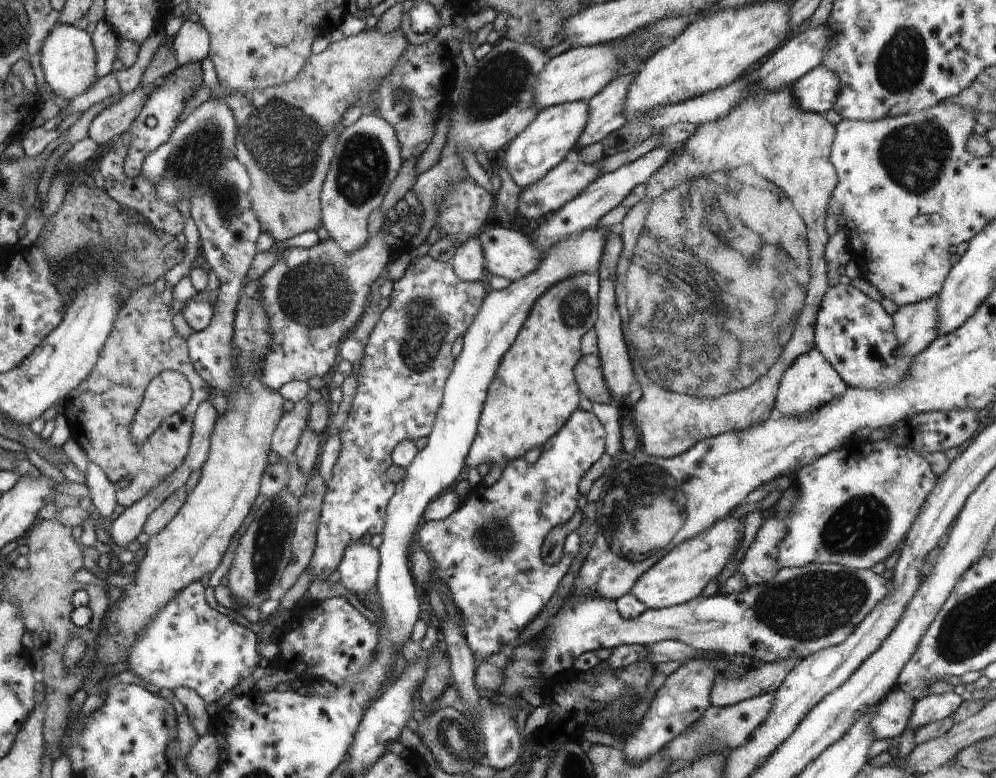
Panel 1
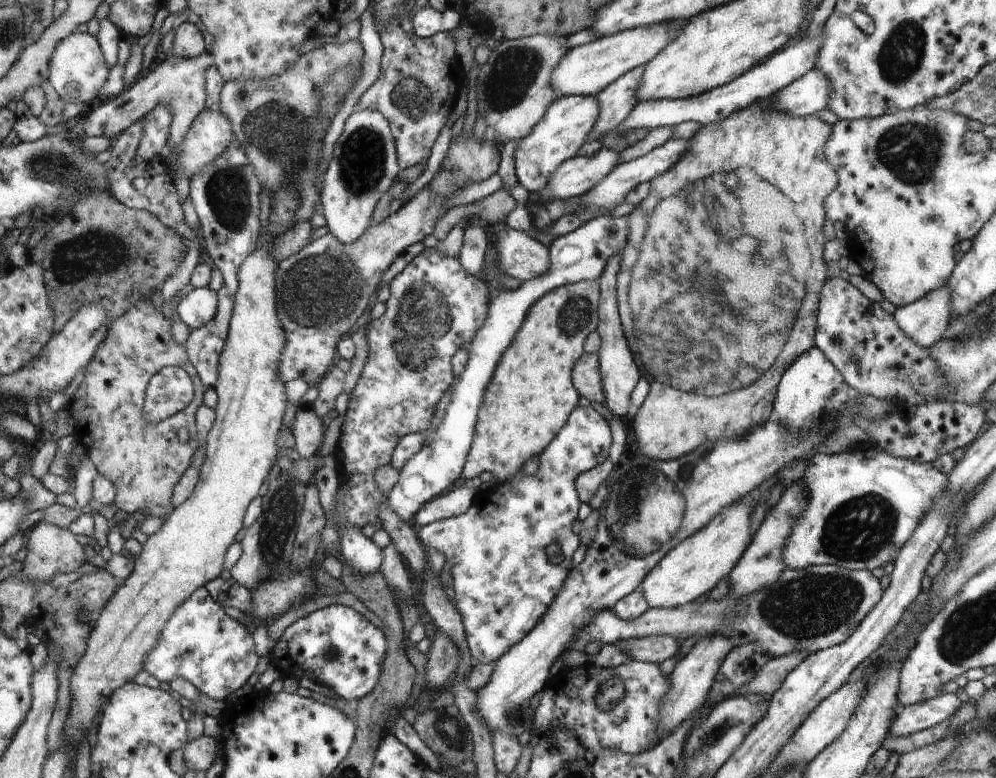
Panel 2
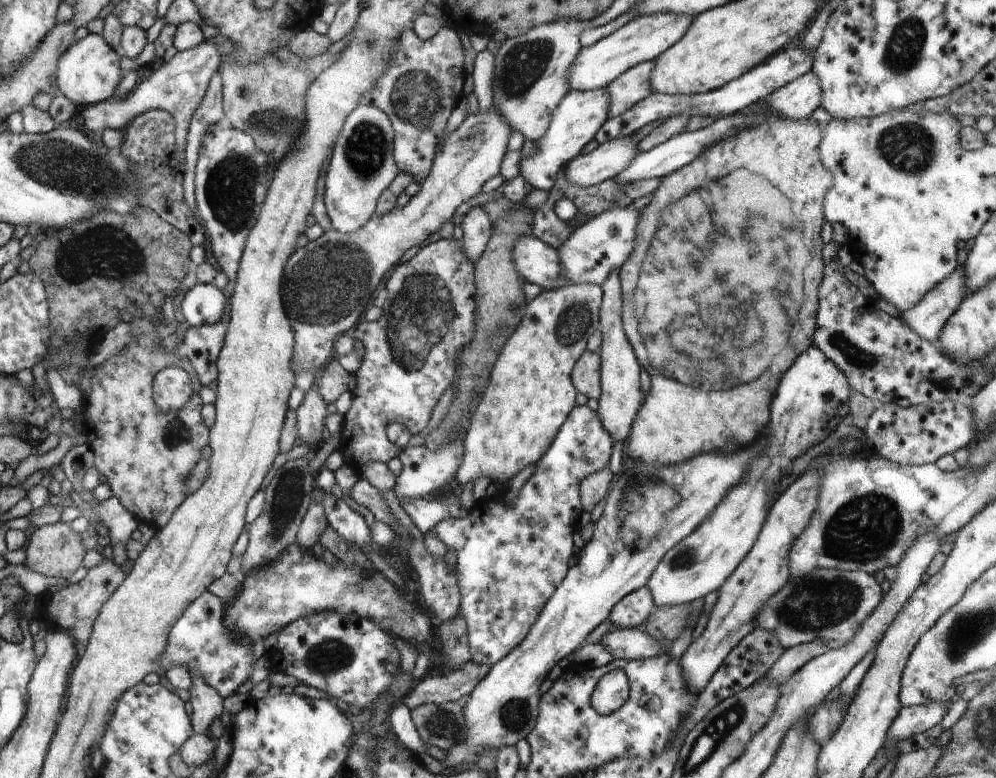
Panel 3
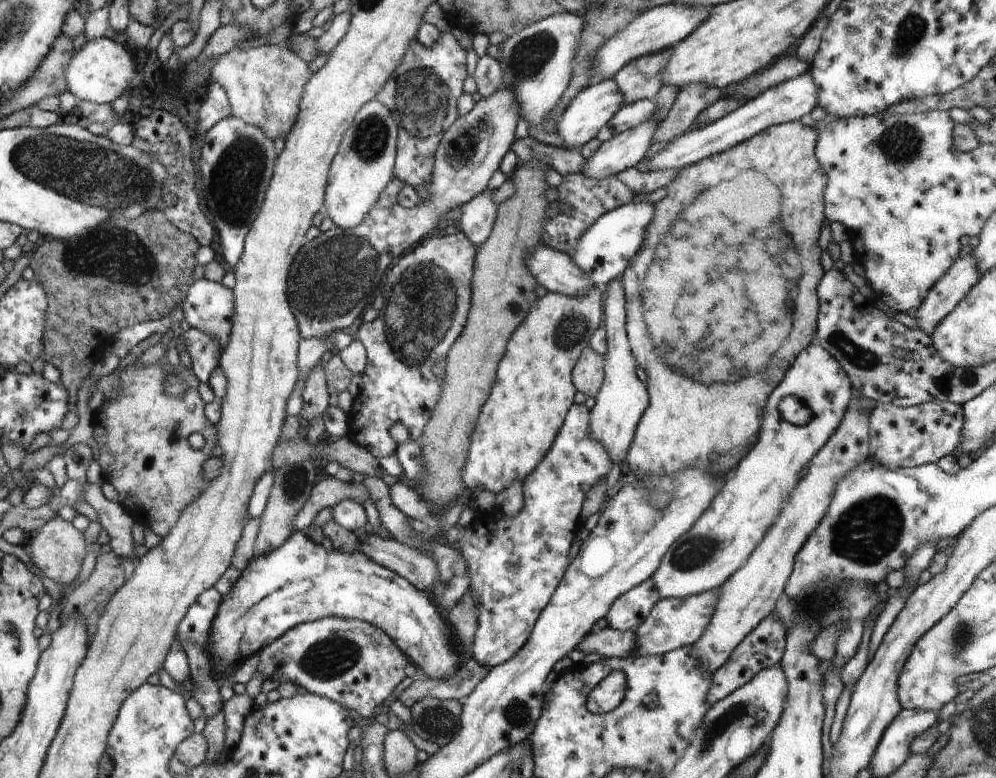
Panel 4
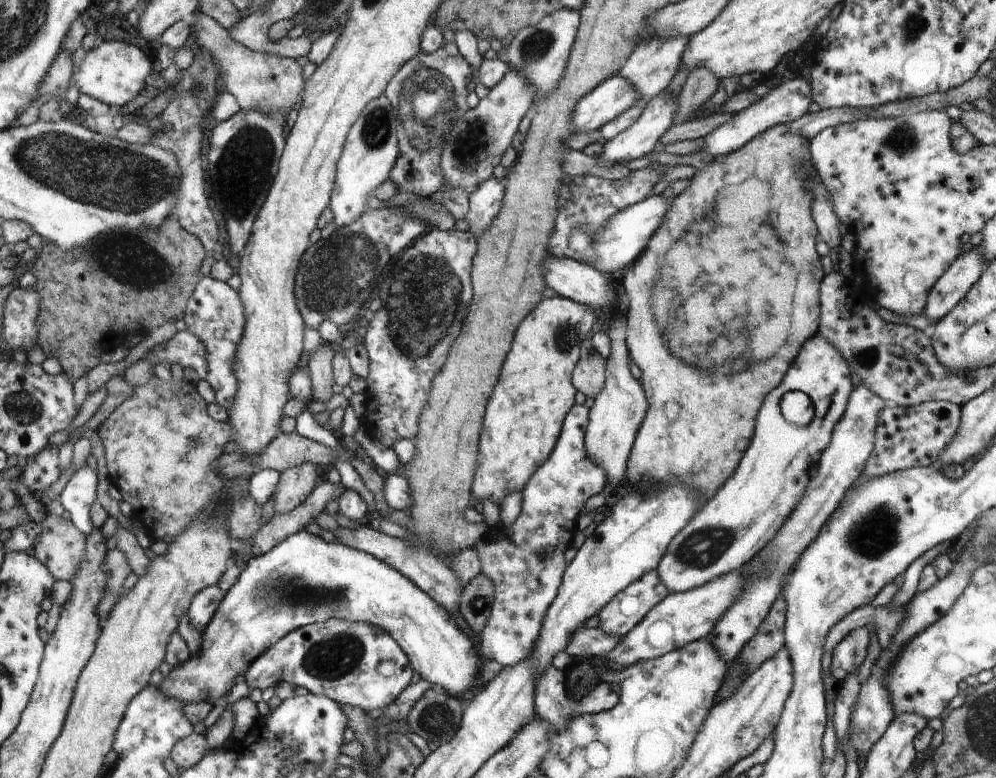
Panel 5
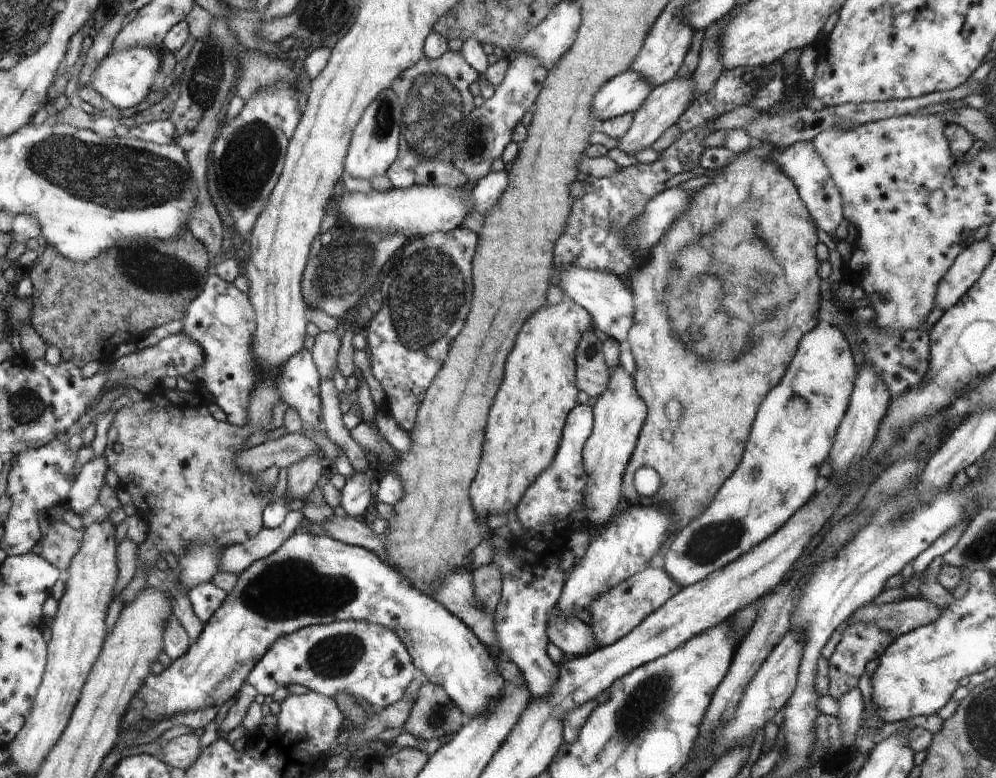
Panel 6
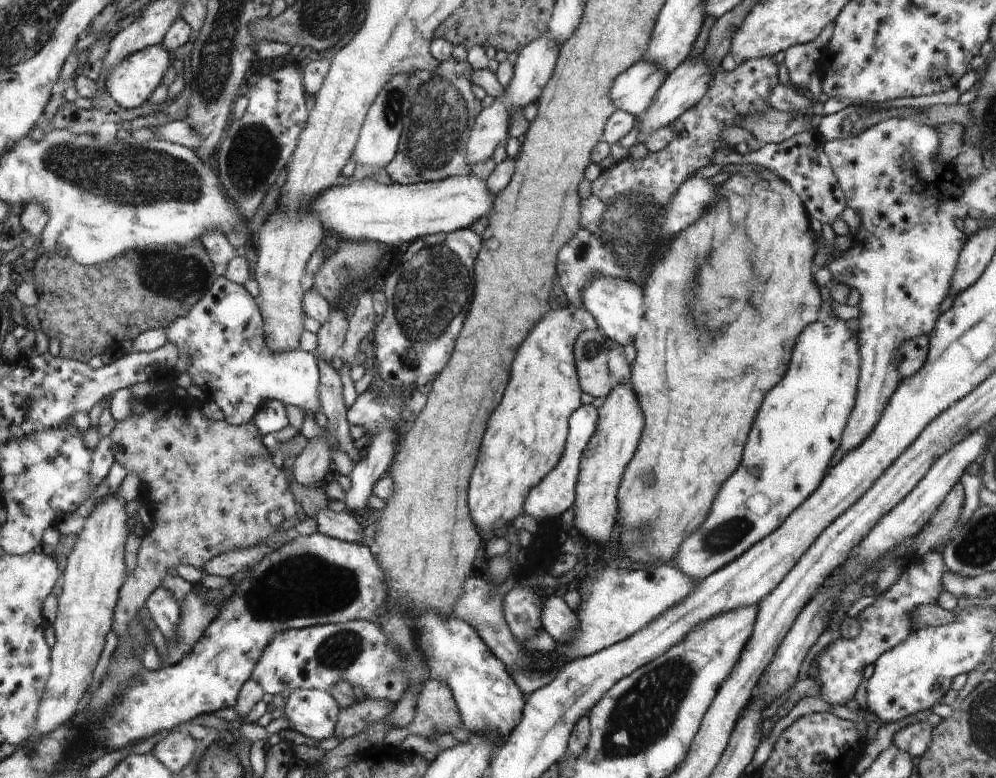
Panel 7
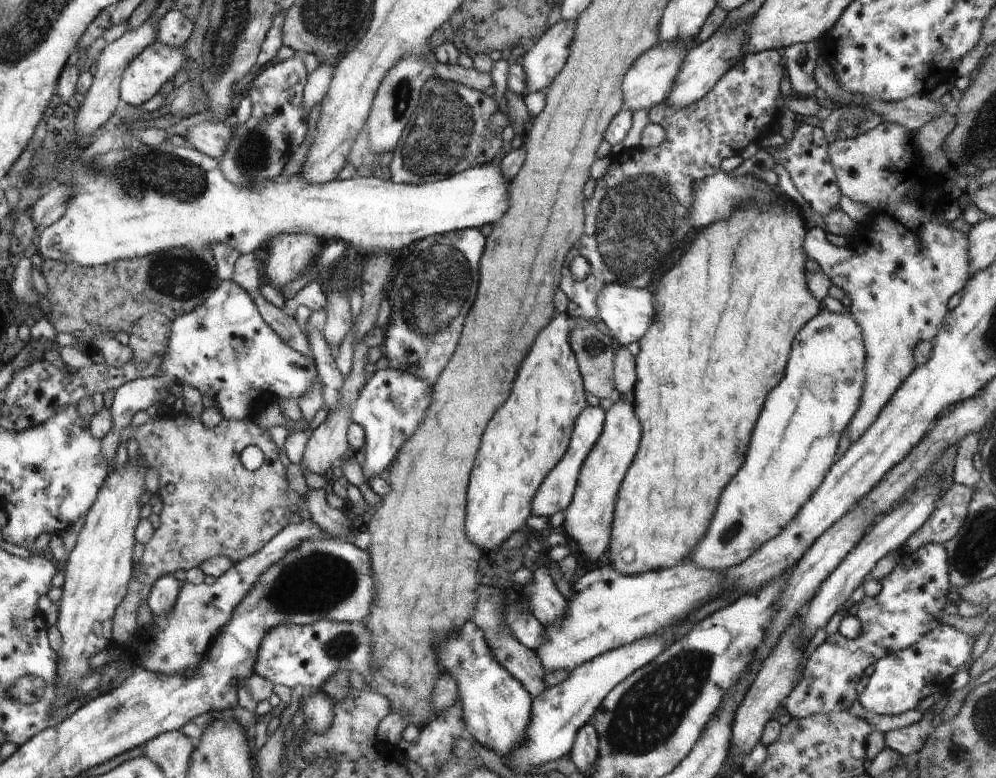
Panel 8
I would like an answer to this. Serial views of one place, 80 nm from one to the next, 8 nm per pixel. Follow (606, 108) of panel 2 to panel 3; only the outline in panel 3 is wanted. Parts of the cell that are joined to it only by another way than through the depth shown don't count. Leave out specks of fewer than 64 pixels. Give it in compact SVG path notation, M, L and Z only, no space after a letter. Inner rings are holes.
M654 60L641 62L640 65L626 70L607 86L606 90L611 96L610 117L624 113L625 110L653 92L651 75L654 68Z

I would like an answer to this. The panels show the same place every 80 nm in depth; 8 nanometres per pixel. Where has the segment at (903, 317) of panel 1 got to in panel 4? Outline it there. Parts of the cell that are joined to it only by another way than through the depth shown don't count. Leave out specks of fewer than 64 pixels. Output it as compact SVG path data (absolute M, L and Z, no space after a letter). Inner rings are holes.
M974 255L956 259L946 274L930 288L920 308L912 314L918 321L918 328L932 334L938 324L964 300L980 277Z

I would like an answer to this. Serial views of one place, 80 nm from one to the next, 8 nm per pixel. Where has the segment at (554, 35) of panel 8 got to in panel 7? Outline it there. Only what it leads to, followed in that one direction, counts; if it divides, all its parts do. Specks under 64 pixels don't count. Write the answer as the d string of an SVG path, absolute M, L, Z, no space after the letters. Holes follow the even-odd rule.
M542 34L537 41L533 41L525 49L520 50L517 59L513 60L513 77L509 85L504 88L502 95L493 97L494 102L491 106L484 108L476 116L476 120L472 124L472 134L464 140L466 142L466 146L464 146L466 148L466 162L470 166L492 158L497 146L504 144L509 138L511 114L518 109L526 108L532 102L538 101L538 98L544 93L550 78L553 77L554 66L557 65L560 50L561 46L558 46L548 34Z

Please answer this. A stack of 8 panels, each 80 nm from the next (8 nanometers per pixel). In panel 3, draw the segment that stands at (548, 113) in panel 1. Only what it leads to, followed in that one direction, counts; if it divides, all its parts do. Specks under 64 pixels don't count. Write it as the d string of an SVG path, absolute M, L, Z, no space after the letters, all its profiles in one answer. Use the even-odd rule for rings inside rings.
M606 88L568 90L567 96L554 112L554 118L545 137L536 142L538 149L534 156L521 160L520 175L524 177L526 184L535 189L552 189L562 168L574 157L580 156L582 148L596 137L601 126L610 118L610 112L611 96Z

